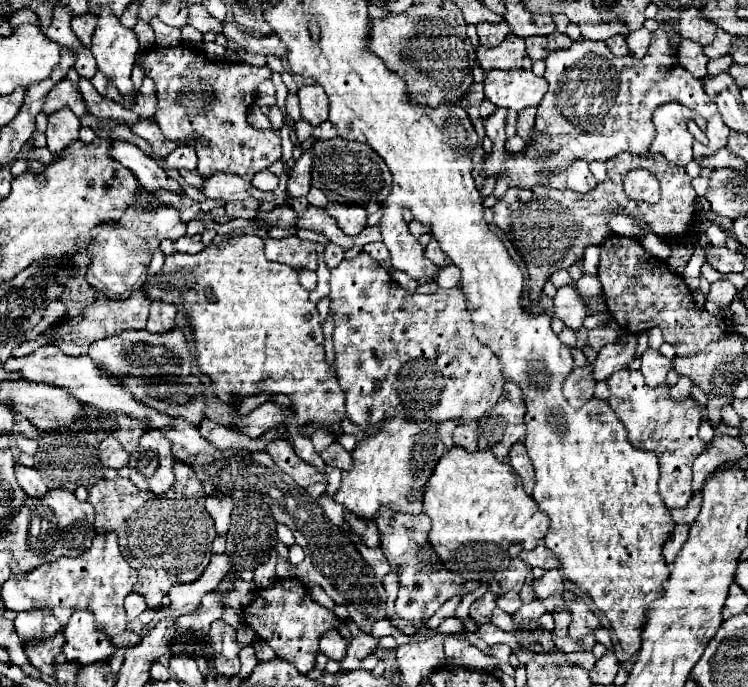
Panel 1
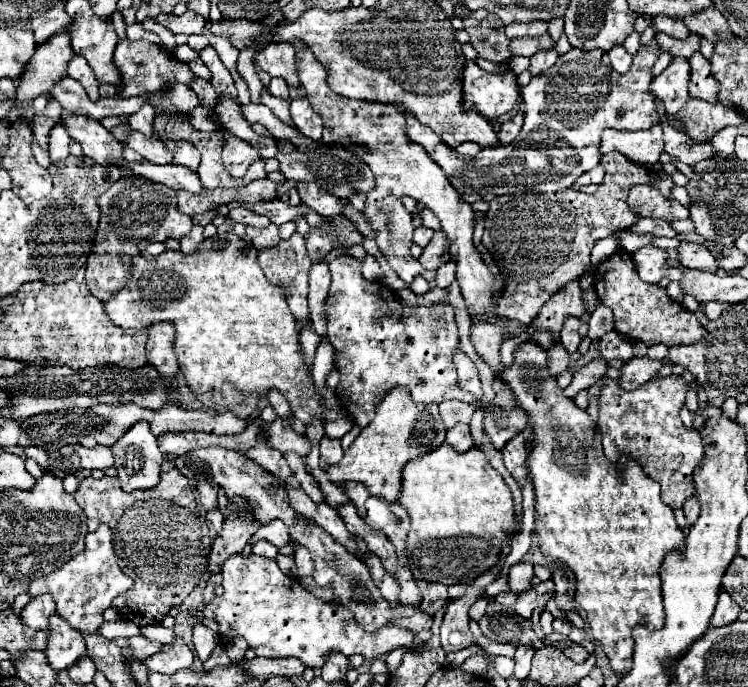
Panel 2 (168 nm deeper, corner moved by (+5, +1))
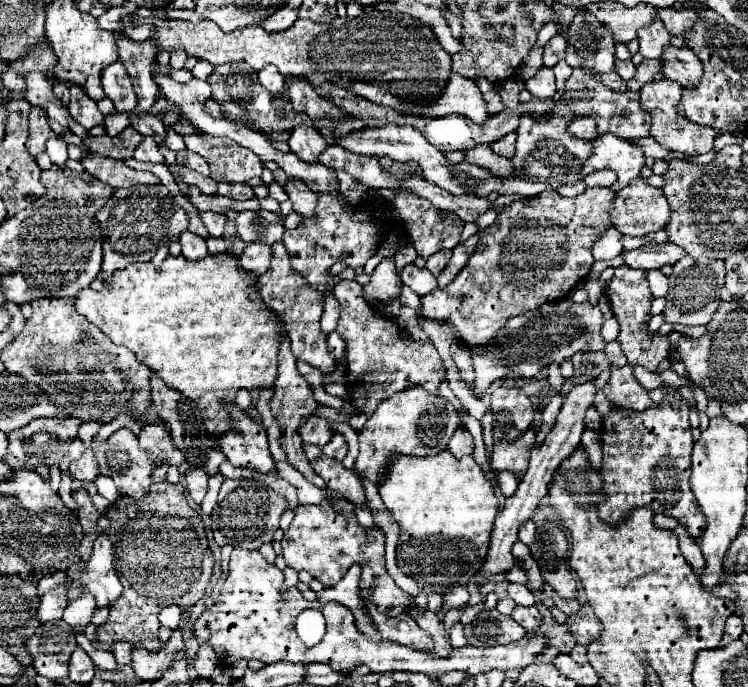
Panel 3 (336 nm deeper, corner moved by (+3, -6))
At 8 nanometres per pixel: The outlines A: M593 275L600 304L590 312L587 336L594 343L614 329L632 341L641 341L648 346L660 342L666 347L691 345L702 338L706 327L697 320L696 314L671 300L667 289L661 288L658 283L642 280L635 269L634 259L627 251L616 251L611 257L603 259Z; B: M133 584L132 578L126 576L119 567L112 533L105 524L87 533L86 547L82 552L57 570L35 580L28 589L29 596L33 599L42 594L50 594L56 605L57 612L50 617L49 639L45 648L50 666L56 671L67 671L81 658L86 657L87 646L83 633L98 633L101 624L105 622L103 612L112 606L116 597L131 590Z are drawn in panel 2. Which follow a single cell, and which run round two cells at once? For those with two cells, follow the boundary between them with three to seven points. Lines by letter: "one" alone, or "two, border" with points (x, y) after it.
A: two, border (600, 303), (604, 304), (611, 311), (614, 328)
B: two, border (56, 612), (69, 622), (82, 633)

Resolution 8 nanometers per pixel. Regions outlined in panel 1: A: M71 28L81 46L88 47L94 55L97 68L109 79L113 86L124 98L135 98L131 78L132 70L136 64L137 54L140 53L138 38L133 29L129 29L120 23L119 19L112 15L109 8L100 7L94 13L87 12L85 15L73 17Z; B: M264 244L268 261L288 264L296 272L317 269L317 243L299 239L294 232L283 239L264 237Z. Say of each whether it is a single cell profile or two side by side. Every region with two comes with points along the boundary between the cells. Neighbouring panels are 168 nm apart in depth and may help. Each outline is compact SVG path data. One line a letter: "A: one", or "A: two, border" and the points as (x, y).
A: two, border (94, 13), (96, 21), (89, 47)
B: one

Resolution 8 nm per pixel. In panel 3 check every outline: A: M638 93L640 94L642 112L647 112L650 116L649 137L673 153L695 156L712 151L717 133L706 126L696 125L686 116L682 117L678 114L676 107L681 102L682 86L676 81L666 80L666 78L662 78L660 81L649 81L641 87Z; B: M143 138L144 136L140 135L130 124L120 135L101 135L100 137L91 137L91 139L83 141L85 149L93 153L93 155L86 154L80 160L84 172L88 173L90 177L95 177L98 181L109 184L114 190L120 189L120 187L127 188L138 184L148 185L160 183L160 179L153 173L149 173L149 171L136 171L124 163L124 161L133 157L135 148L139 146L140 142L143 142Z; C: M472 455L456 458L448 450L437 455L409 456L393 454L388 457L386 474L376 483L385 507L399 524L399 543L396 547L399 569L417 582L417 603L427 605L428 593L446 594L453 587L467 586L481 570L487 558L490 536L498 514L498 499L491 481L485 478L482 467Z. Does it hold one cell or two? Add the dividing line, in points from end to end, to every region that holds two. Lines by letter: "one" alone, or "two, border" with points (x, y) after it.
A: one
B: two, border (93, 154), (96, 152), (123, 161)
C: one

